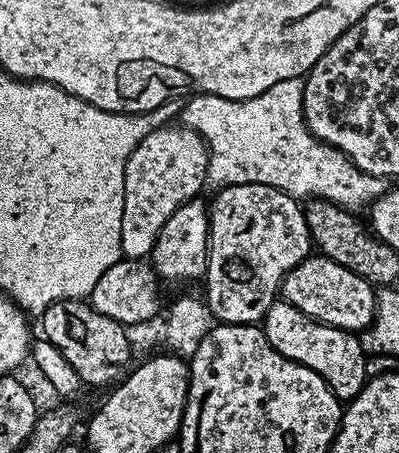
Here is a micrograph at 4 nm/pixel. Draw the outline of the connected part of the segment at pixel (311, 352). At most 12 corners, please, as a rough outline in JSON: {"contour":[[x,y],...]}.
{"contour":[[285,301],[260,326],[280,354],[315,371],[338,400],[361,393],[357,334]]}

